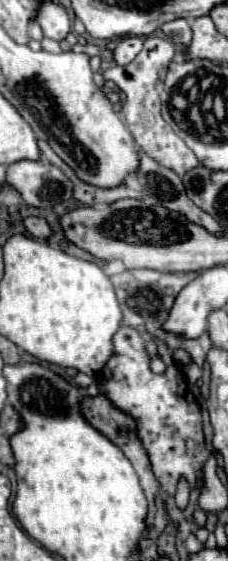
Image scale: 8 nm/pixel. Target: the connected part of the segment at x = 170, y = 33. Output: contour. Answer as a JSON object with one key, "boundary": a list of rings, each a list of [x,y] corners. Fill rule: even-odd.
{"boundary":[[[175,19],[175,21],[169,21],[167,25],[161,27],[161,31],[175,43],[175,45],[189,45],[191,39],[193,39],[193,31],[187,23],[187,19]]]}

